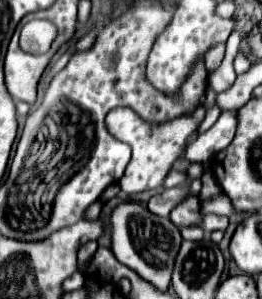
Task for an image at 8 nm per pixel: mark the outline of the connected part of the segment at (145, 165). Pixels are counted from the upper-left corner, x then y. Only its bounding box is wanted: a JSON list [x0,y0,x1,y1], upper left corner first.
[105,105,205,195]

